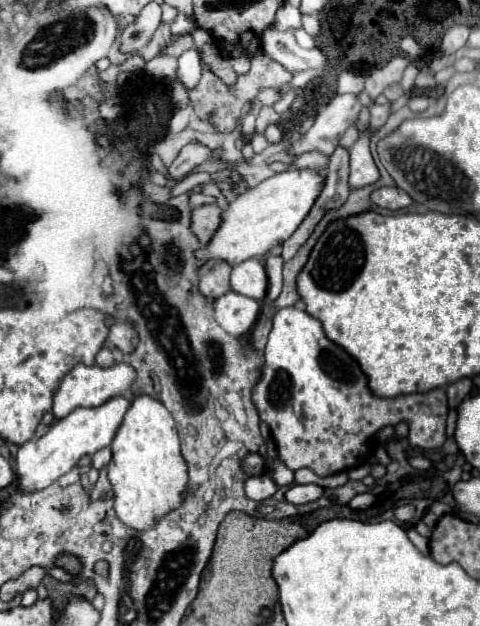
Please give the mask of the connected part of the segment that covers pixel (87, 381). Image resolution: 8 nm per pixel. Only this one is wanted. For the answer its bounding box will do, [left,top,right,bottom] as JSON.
[52,362,136,418]

